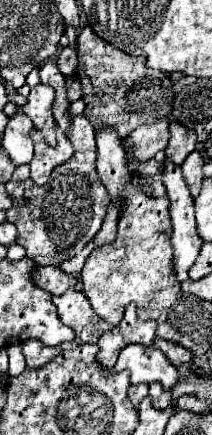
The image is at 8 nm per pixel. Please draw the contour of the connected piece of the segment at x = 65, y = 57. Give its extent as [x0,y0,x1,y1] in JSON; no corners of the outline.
[56,46,78,76]

